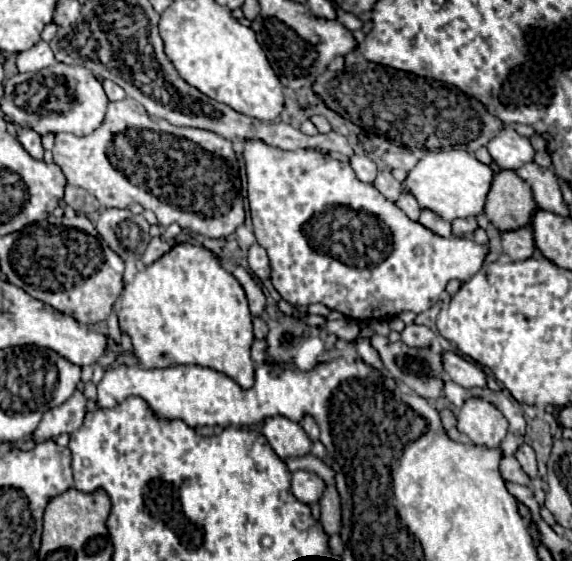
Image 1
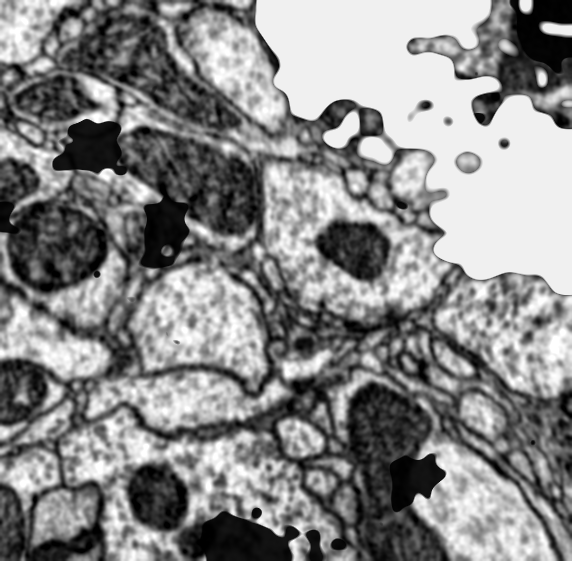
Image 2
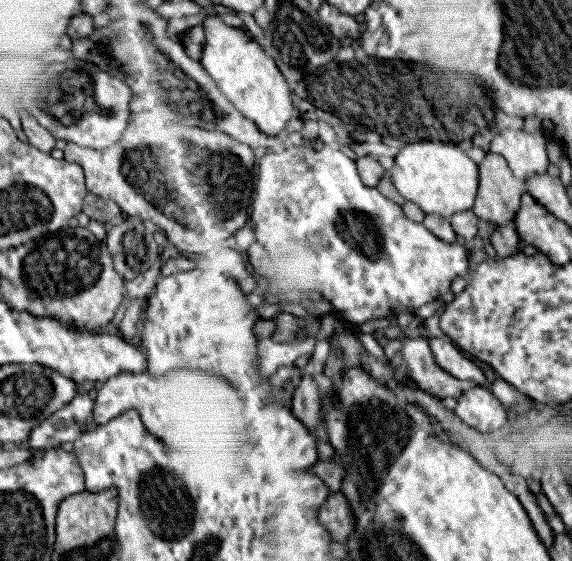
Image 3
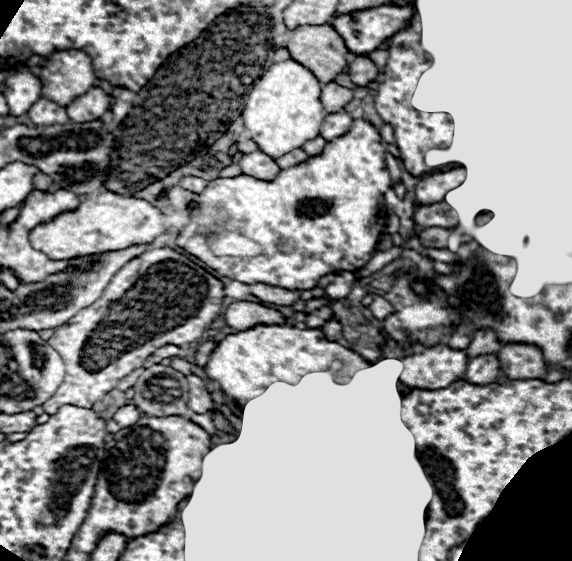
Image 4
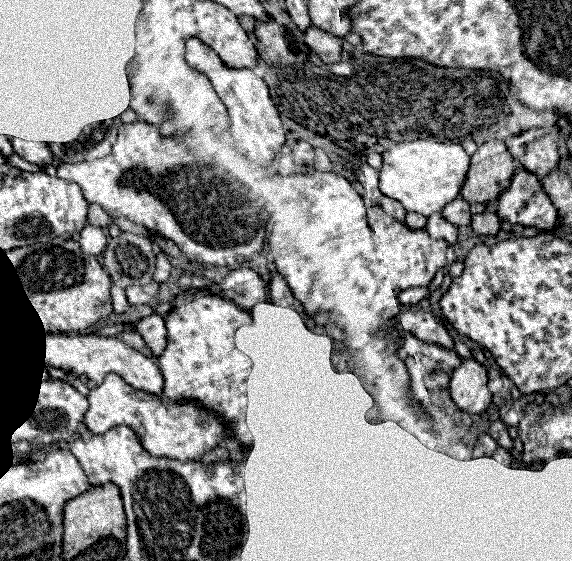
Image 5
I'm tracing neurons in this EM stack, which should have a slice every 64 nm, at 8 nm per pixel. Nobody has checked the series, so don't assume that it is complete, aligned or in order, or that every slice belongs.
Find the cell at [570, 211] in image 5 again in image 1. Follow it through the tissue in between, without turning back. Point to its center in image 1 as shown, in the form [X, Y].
[548, 195]

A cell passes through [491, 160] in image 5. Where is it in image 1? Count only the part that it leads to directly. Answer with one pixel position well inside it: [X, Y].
[511, 206]

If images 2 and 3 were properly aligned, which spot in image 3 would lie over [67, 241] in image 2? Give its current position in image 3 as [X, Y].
[75, 266]

